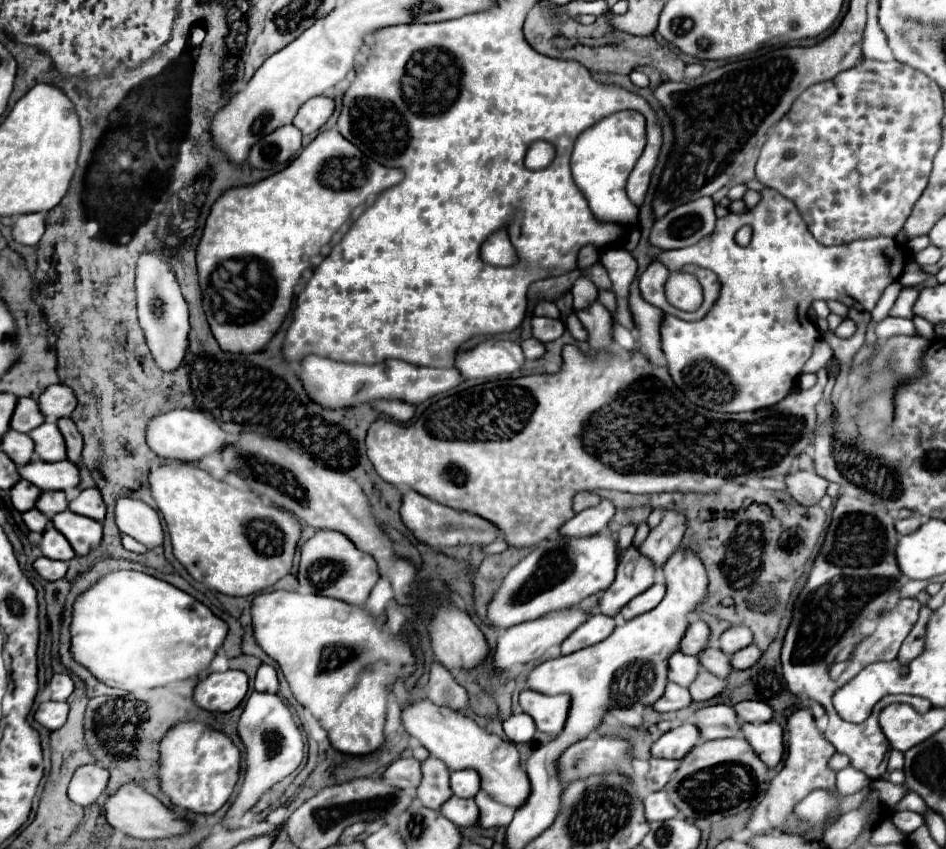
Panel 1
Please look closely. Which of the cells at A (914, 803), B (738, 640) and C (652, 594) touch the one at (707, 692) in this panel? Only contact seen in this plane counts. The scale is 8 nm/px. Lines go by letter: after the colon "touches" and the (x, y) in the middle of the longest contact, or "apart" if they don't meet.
A: apart
B: apart
C: apart

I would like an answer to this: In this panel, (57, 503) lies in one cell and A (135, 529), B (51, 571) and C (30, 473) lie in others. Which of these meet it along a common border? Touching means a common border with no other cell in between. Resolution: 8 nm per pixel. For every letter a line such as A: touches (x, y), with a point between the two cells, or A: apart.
A: apart
B: apart
C: touches (58, 490)

